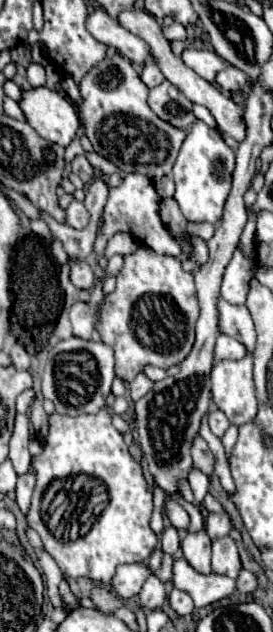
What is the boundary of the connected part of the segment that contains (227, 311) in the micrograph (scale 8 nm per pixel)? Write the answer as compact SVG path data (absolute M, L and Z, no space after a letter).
M219 298L217 310L219 310L219 330L243 342L247 346L247 352L253 352L255 328L253 328L253 320L251 320L247 306L235 306Z

